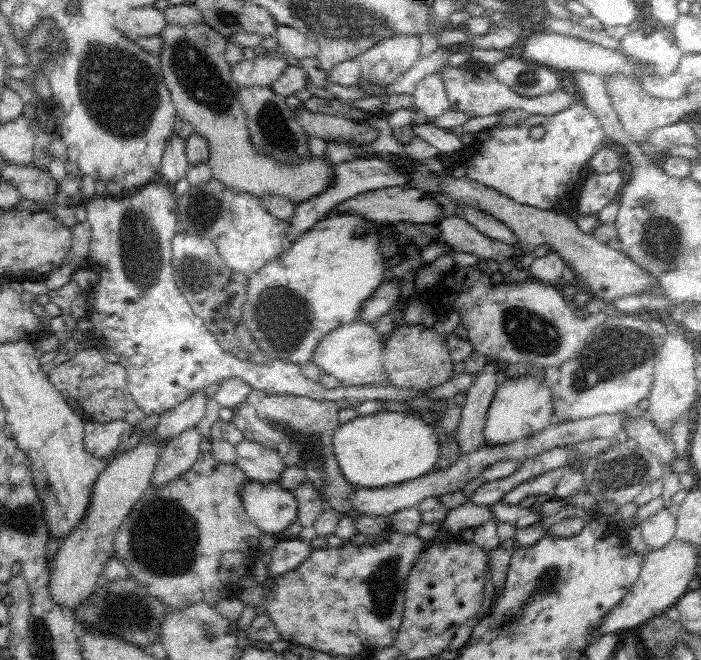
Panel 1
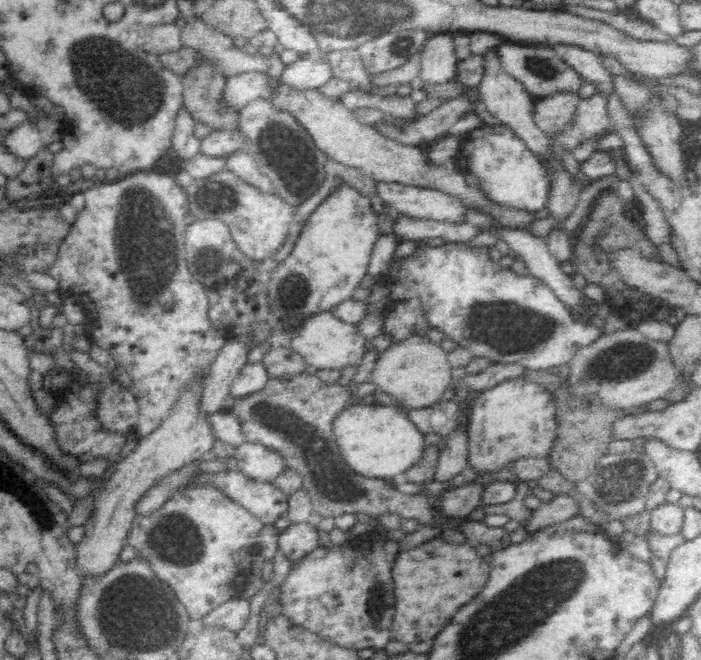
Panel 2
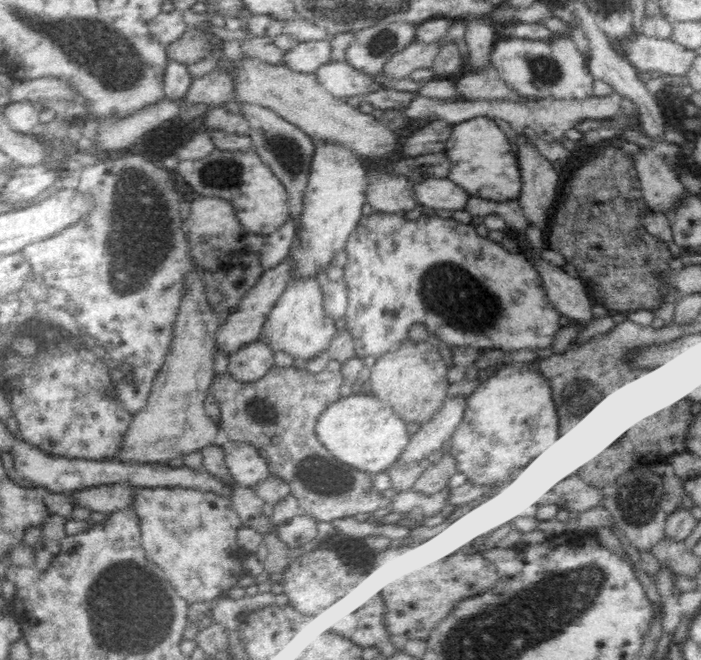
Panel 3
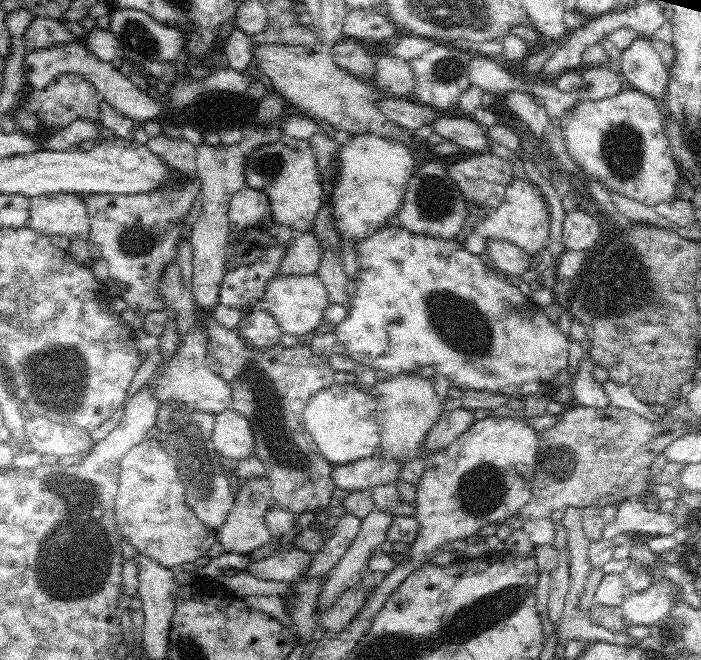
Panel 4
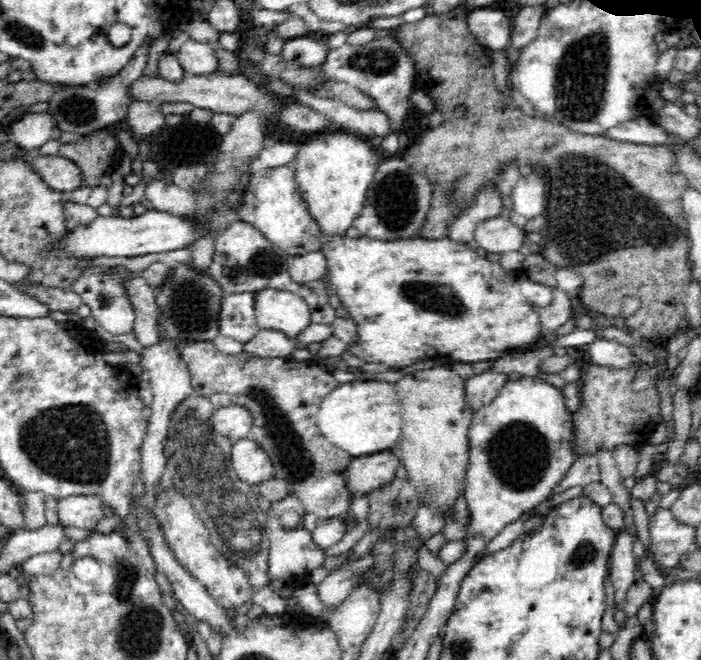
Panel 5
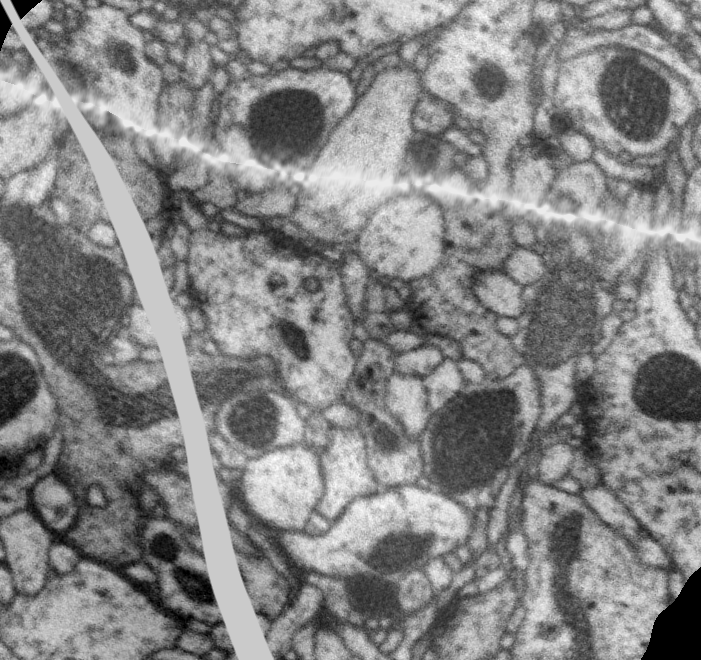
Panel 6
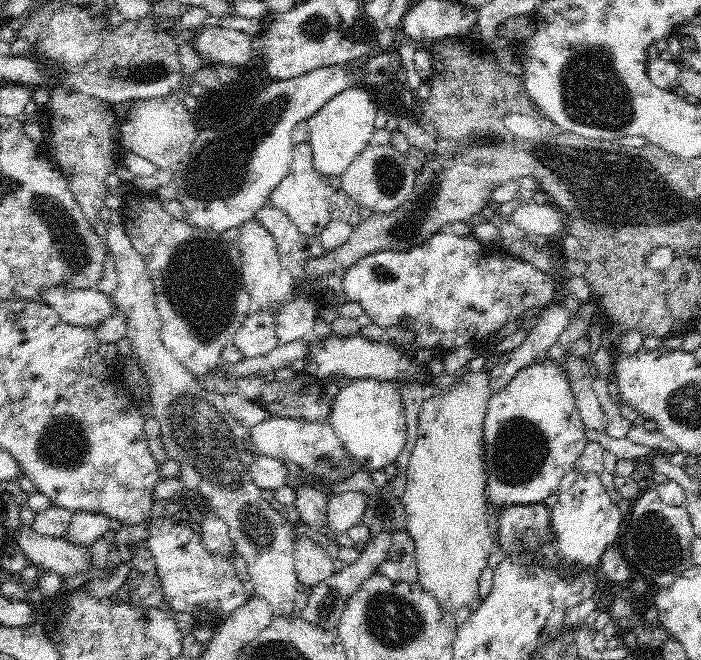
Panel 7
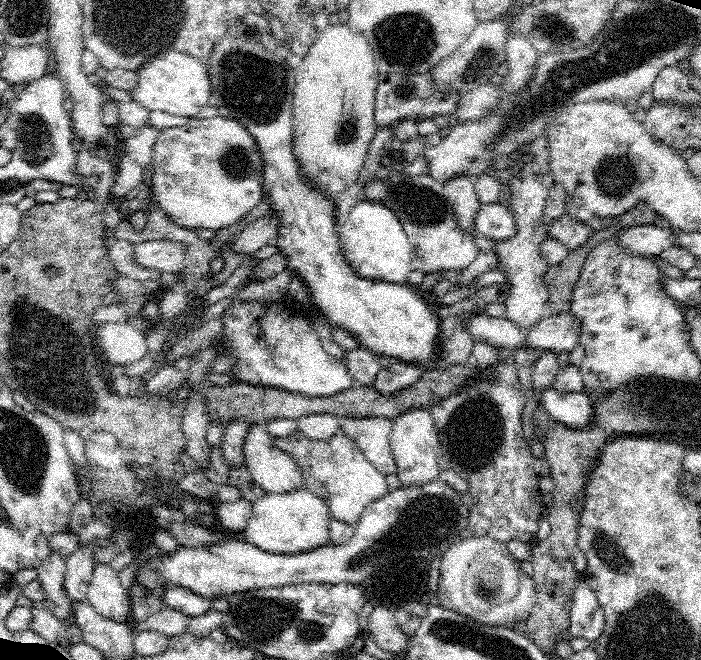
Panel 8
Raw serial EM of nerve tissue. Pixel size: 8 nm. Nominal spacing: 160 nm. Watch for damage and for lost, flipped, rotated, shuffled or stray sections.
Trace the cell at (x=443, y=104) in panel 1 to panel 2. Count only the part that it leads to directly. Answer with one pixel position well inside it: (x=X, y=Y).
(x=439, y=65)

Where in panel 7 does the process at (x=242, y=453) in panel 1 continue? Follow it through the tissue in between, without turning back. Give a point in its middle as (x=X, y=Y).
(x=270, y=474)

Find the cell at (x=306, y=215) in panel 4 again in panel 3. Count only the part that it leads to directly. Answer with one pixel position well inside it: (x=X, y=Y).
(x=259, y=198)

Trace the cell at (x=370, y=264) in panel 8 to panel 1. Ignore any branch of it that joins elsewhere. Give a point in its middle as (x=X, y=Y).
(x=383, y=450)

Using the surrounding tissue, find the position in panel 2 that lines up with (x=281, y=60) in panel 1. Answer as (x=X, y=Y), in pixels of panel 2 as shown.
(x=283, y=64)

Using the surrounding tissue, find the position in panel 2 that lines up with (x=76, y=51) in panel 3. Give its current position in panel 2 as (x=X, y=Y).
(x=81, y=65)

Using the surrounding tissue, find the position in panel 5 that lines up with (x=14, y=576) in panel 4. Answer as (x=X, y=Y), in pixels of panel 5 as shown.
(x=89, y=655)

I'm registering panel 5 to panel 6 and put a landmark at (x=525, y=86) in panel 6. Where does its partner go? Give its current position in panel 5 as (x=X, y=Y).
(x=354, y=623)

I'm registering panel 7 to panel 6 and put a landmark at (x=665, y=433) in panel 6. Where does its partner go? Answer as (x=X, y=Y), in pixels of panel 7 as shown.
(x=35, y=395)

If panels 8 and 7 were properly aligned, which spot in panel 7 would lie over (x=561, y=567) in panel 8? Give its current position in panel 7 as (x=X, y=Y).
(x=72, y=166)

